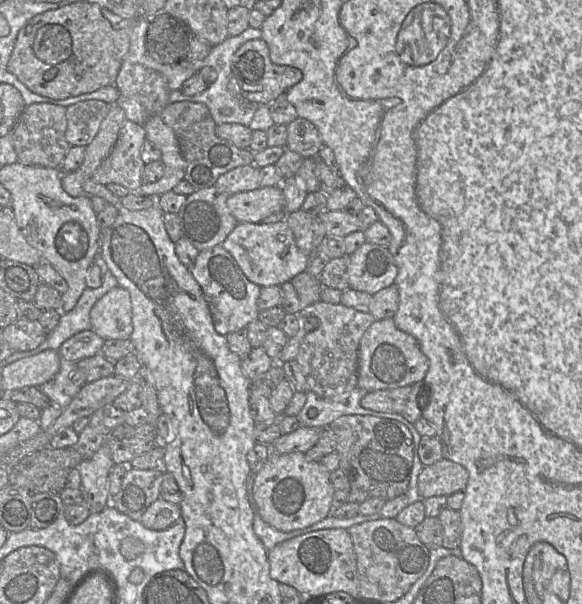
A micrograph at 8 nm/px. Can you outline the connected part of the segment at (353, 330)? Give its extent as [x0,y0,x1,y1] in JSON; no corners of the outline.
[296,300,376,402]

